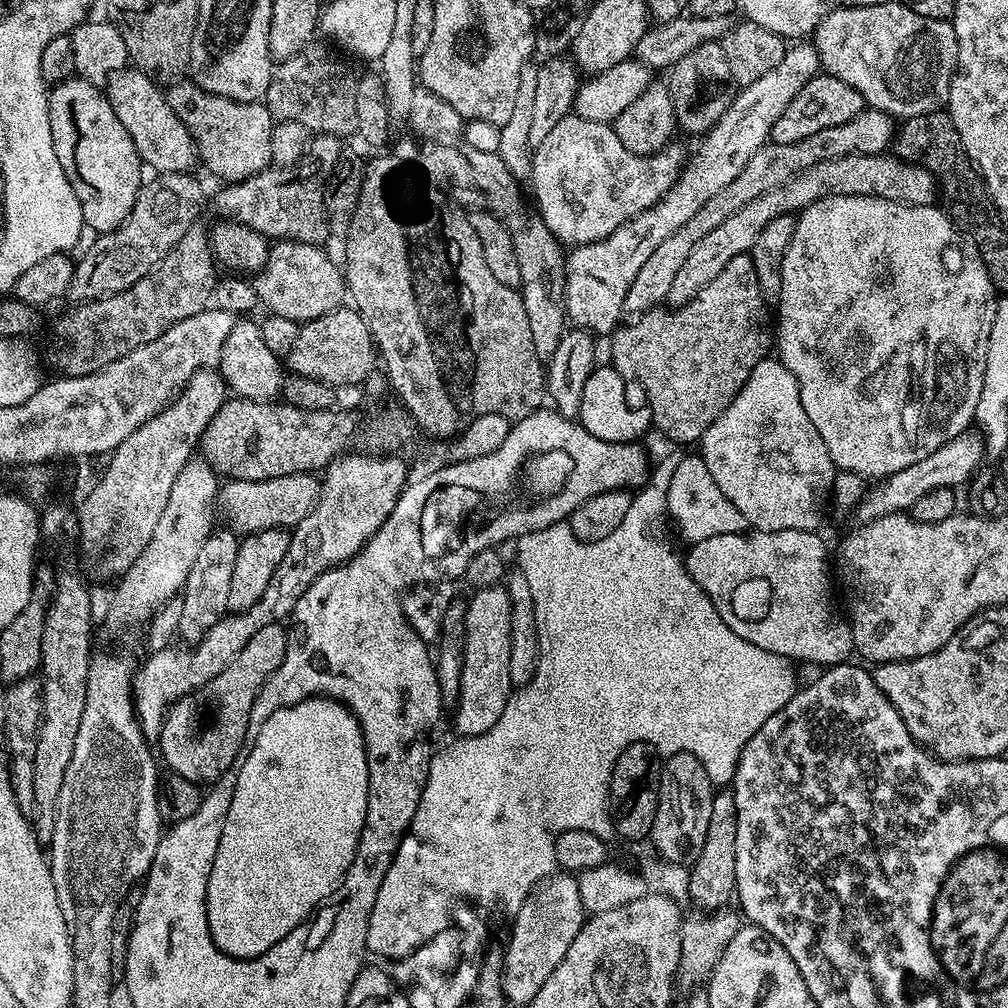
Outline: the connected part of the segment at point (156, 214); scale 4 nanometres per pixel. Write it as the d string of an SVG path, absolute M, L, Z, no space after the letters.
M165 172L151 177L152 180L149 183L148 181L143 183L135 198L134 206L123 223L114 231L97 235L94 238L96 240L85 252L82 260L75 263L71 284L67 291L69 298L74 299L74 302L83 303L113 296L115 293L129 289L135 282L140 281L153 268L156 268L163 261L166 254L182 239L183 234L186 234L186 231L194 226L195 220L193 219L198 214L202 194L202 188L194 177L195 175L191 173Z

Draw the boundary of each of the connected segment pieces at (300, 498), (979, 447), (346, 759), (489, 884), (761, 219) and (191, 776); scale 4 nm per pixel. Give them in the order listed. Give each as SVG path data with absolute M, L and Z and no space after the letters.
M295 472L282 478L269 480L233 480L221 483L218 488L218 508L232 521L230 527L237 534L261 532L271 528L295 528L316 504L320 497L321 481L307 472Z
M976 430L963 432L962 435L938 446L938 450L934 450L934 454L926 454L926 458L922 458L922 462L914 462L914 466L906 466L906 470L898 470L892 476L883 477L883 480L877 483L880 485L877 488L869 487L865 491L863 500L856 505L854 516L857 516L857 521L877 520L892 512L911 510L918 502L918 498L922 498L922 494L926 494L930 490L955 489L956 484L967 485L977 469L981 467L980 459L984 456L986 440L981 433L980 436Z
M313 696L297 704L287 704L285 708L276 708L274 714L266 718L262 730L258 730L258 738L254 738L254 742L247 745L235 771L238 774L238 782L234 786L234 798L230 798L230 811L226 813L222 838L218 838L218 854L214 854L214 866L210 866L210 882L206 886L206 918L212 941L216 943L220 952L234 957L235 960L252 960L256 956L266 954L275 944L282 942L286 934L290 934L309 919L321 904L336 893L344 880L348 867L356 857L356 847L360 844L360 834L366 822L368 755L360 723L348 709L348 705L340 703L339 700L329 700L327 696Z
M677 451L662 457L657 464L655 461L644 487L632 496L632 505L626 518L622 518L622 526L618 526L618 530L614 530L614 534L609 534L607 538L598 542L582 542L565 522L546 526L515 541L516 560L520 563L517 564L518 571L526 574L526 582L534 598L534 622L538 630L540 651L538 666L530 682L513 691L512 697L506 702L506 710L502 710L502 718L498 718L498 722L486 730L486 734L456 738L453 744L446 745L441 752L440 749L433 751L432 761L428 763L428 777L420 789L418 810L404 834L408 840L408 874L402 878L382 878L382 886L378 886L378 898L374 898L370 926L366 930L366 942L371 955L389 956L389 961L395 962L416 952L423 944L430 942L430 938L450 927L454 920L454 909L464 896L472 896L472 900L500 900L500 896L504 896L504 904L522 907L537 887L557 871L555 842L556 837L564 831L589 832L600 836L605 842L611 841L614 825L610 815L608 788L612 785L614 766L626 746L648 744L664 758L679 752L694 754L702 762L713 785L728 786L732 783L738 758L746 742L750 742L750 738L762 730L762 722L766 722L766 718L774 718L774 714L778 714L778 710L782 710L786 702L794 698L798 683L796 672L792 669L795 668L793 661L770 650L762 650L762 646L754 646L754 642L746 642L746 638L738 638L738 634L734 634L734 630L722 622L718 610L714 610L710 598L698 586L698 582L690 578L683 559L679 555L676 557L671 546L664 540L656 540L652 533L656 519L667 513L670 482L674 479L674 470L678 470L680 457L681 453Z
M858 154L818 162L818 166L802 170L802 174L778 186L774 191L754 198L754 202L746 202L746 206L734 210L734 214L730 214L726 222L722 222L715 230L710 230L706 238L699 240L674 277L667 303L672 308L681 308L683 304L689 304L699 292L710 286L710 282L714 282L714 278L718 278L718 274L722 274L722 270L726 270L732 259L751 253L758 234L762 234L762 230L770 222L774 222L774 218L799 214L814 202L831 196L877 196L899 204L932 206L938 200L938 185L935 175L927 168L919 164L907 164L895 154Z
M283 623L262 626L262 630L258 630L258 634L238 650L222 674L202 685L199 692L174 701L158 729L160 752L168 763L169 773L204 786L228 773L245 747L254 690L271 672L282 666L287 645L288 634Z

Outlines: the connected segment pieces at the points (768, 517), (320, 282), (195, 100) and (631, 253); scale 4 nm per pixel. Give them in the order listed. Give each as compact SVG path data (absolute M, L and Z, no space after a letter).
M765 358L750 370L750 378L738 390L738 394L726 406L718 418L706 429L698 441L698 455L706 462L714 482L718 482L722 494L738 506L742 518L757 532L778 530L819 529L824 516L824 503L829 503L832 482L836 479L837 466L822 442L822 434L814 430L814 422L806 418L802 410L800 387L790 370L779 358Z
M277 240L269 247L268 261L262 271L255 273L256 299L261 305L268 307L273 316L290 318L297 322L313 320L322 314L332 312L341 307L346 300L346 281L341 265L336 264L324 253L325 249L318 244L303 244L297 240Z
M181 78L167 85L166 95L170 110L178 114L178 118L186 126L188 133L192 135L199 163L201 165L204 163L220 179L220 182L245 180L254 174L263 172L272 164L270 134L274 119L264 102L234 102L230 98L215 96L199 88L191 78Z
M796 42L785 51L782 62L774 70L762 74L758 82L743 85L733 95L732 104L726 114L709 132L703 133L696 154L687 159L674 186L654 206L642 214L626 221L614 234L593 244L575 245L566 256L566 275L564 278L564 311L577 329L599 334L611 333L621 323L624 312L626 290L630 282L642 270L642 265L650 259L650 254L661 242L666 242L691 216L698 214L714 194L719 194L725 186L730 186L734 178L758 154L763 144L769 143L774 122L782 115L782 110L794 102L794 94L810 82L821 71L820 59L815 43Z

